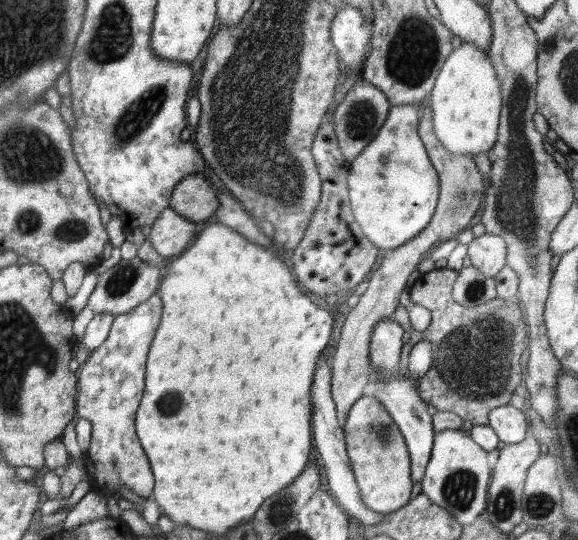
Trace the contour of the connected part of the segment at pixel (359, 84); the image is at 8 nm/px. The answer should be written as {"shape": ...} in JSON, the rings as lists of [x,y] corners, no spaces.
{"shape":[[[359,79],[345,94],[345,98],[334,109],[334,129],[338,138],[340,151],[343,153],[347,164],[355,160],[355,157],[375,138],[377,131],[386,121],[391,104],[372,84]]]}

